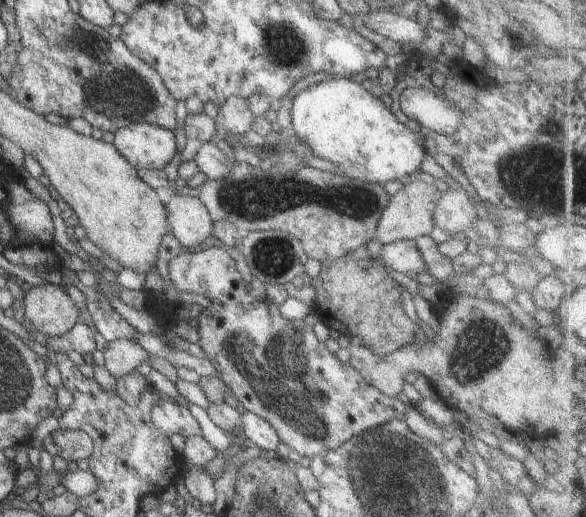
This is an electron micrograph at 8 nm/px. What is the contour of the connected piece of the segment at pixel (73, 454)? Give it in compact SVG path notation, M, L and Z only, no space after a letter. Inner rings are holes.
M58 427L47 434L41 442L43 451L51 456L60 456L67 463L80 458L88 458L92 451L92 440L88 434L80 430L62 429Z

